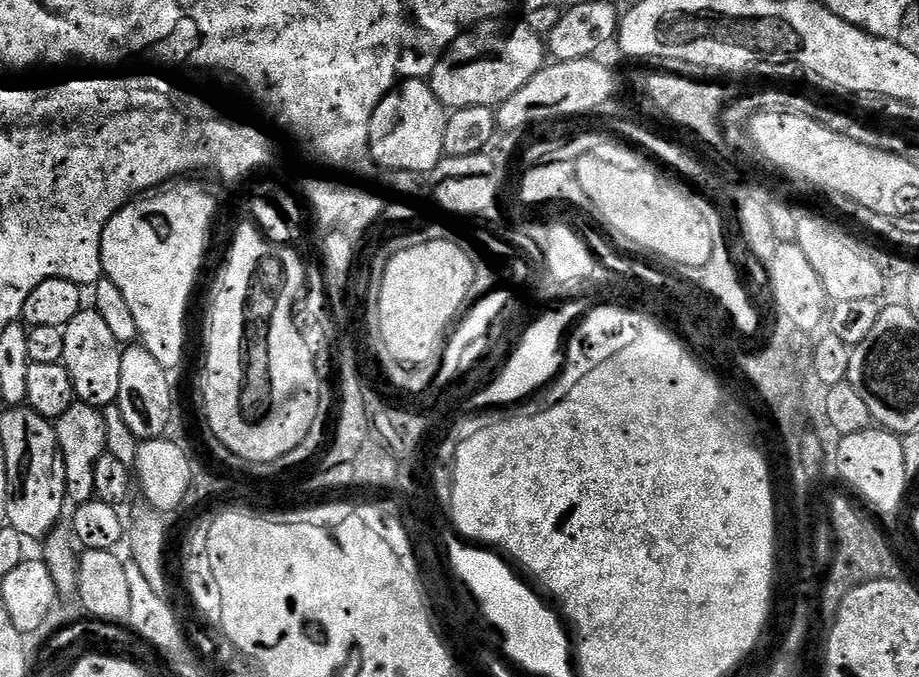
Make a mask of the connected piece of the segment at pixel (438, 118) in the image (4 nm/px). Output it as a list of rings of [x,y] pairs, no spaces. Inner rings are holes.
[[[427,79],[405,80],[382,98],[370,122],[368,154],[373,165],[388,172],[410,170],[421,174],[432,173],[444,159],[446,122],[450,115],[434,94]]]

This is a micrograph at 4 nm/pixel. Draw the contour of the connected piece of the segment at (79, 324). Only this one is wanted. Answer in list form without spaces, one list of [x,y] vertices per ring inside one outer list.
[[[81,310],[74,318],[70,318],[63,330],[66,350],[62,363],[70,374],[70,382],[74,382],[77,401],[101,410],[108,405],[115,405],[118,374],[122,374],[122,345],[114,338],[114,334],[110,334],[102,314],[95,310]]]

